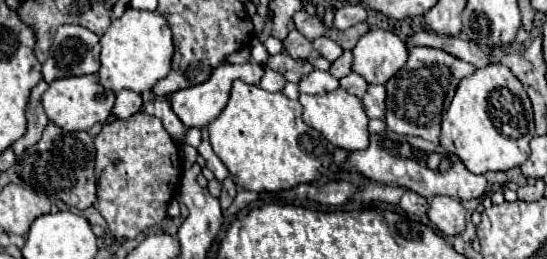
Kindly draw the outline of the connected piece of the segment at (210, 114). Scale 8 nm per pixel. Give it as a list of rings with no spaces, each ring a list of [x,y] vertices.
[[[250,62],[250,64],[242,64],[242,66],[236,66],[236,64],[224,64],[224,66],[218,66],[212,76],[204,82],[204,84],[198,84],[198,86],[192,86],[192,88],[186,88],[186,90],[178,90],[174,94],[168,96],[168,102],[174,110],[174,114],[188,126],[188,128],[204,128],[208,126],[214,118],[218,118],[218,114],[224,110],[226,102],[228,102],[228,96],[230,96],[230,84],[234,80],[244,80],[246,84],[258,84],[260,78],[264,74],[264,68],[258,66],[256,62]]]

